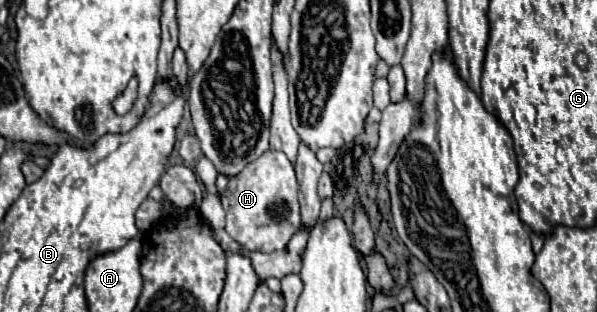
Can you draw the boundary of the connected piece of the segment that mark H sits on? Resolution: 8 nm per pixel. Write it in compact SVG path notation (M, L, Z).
M265 152L241 174L231 178L221 202L227 212L227 234L251 252L283 250L299 228L295 170L283 152Z

